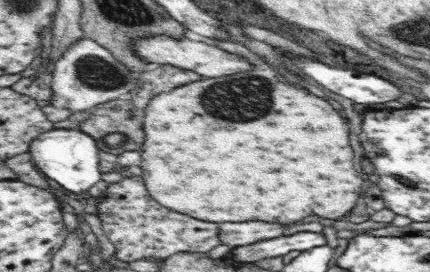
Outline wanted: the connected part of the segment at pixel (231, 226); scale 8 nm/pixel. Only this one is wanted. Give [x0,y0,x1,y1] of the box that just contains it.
[218,222,284,246]

